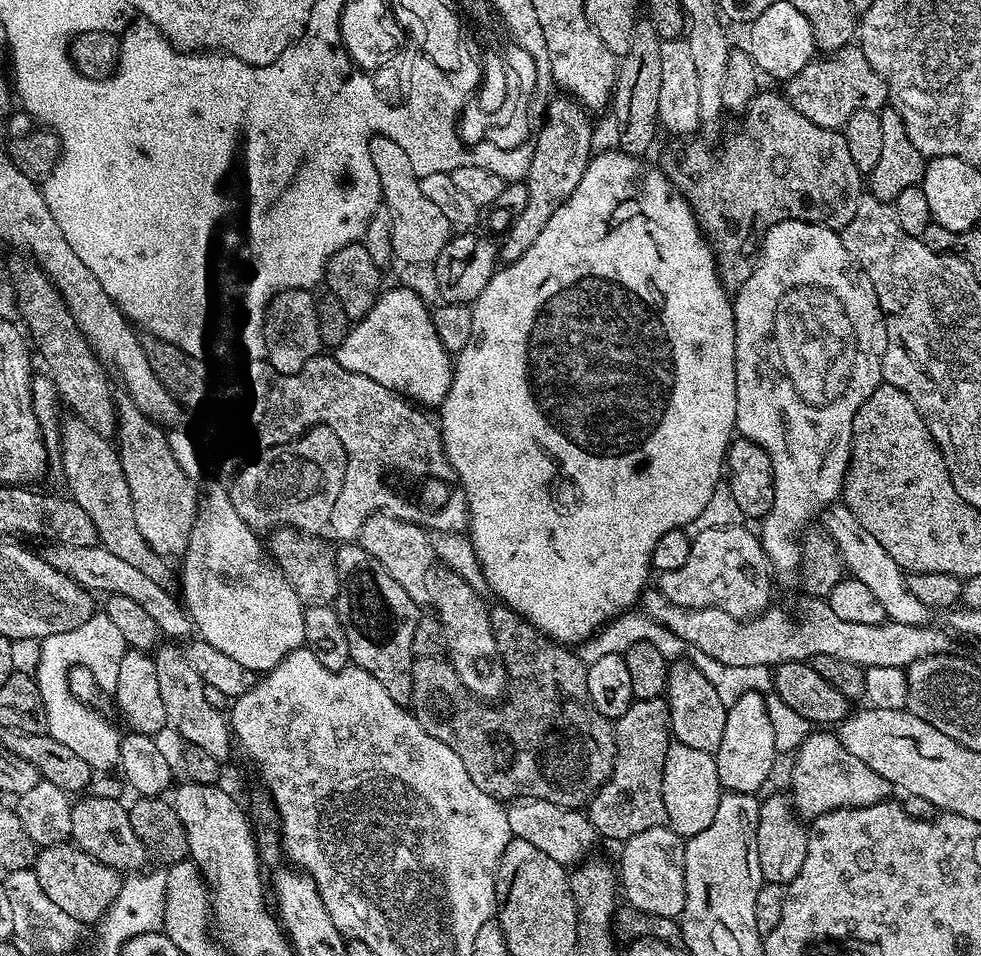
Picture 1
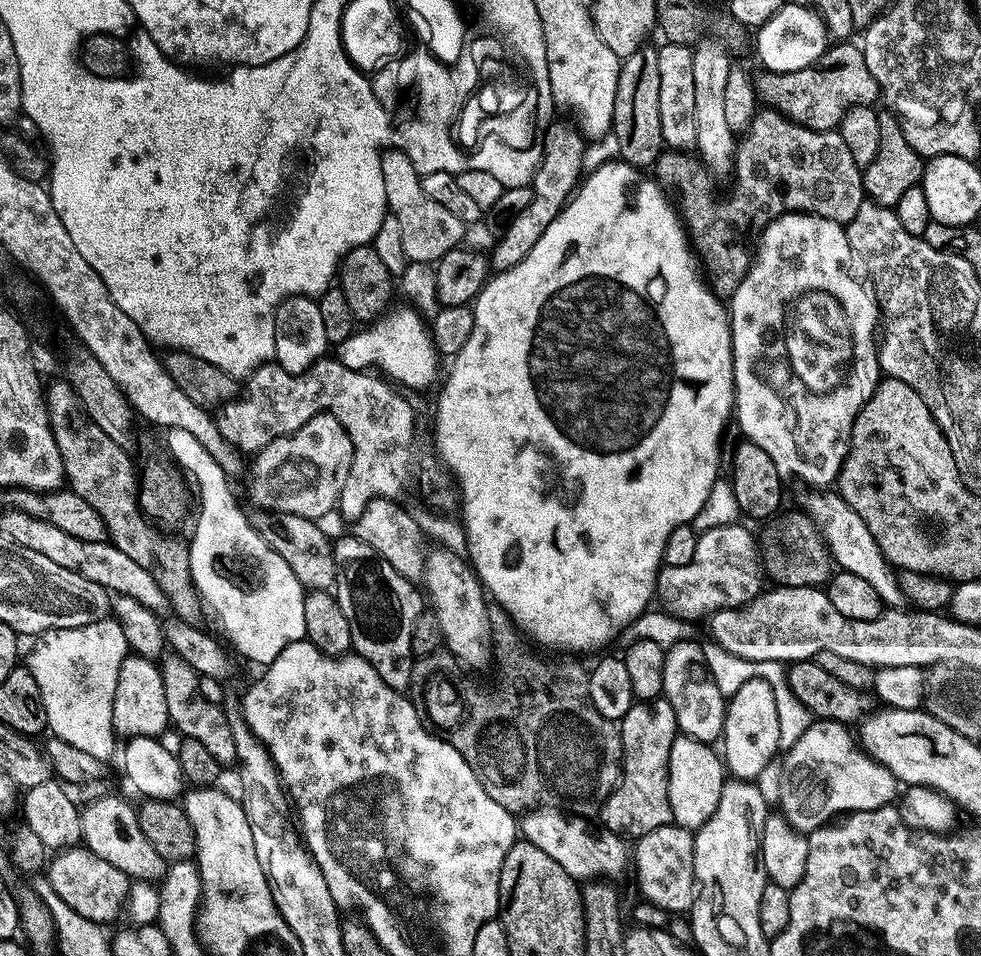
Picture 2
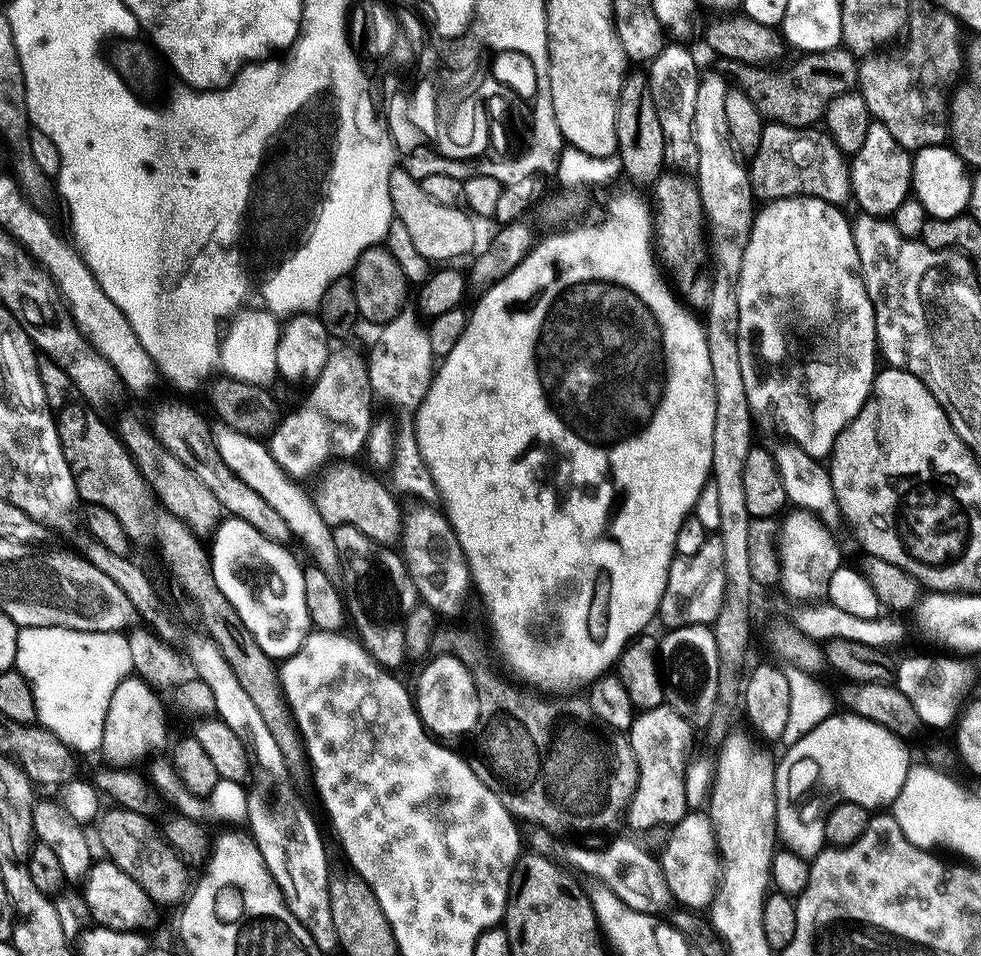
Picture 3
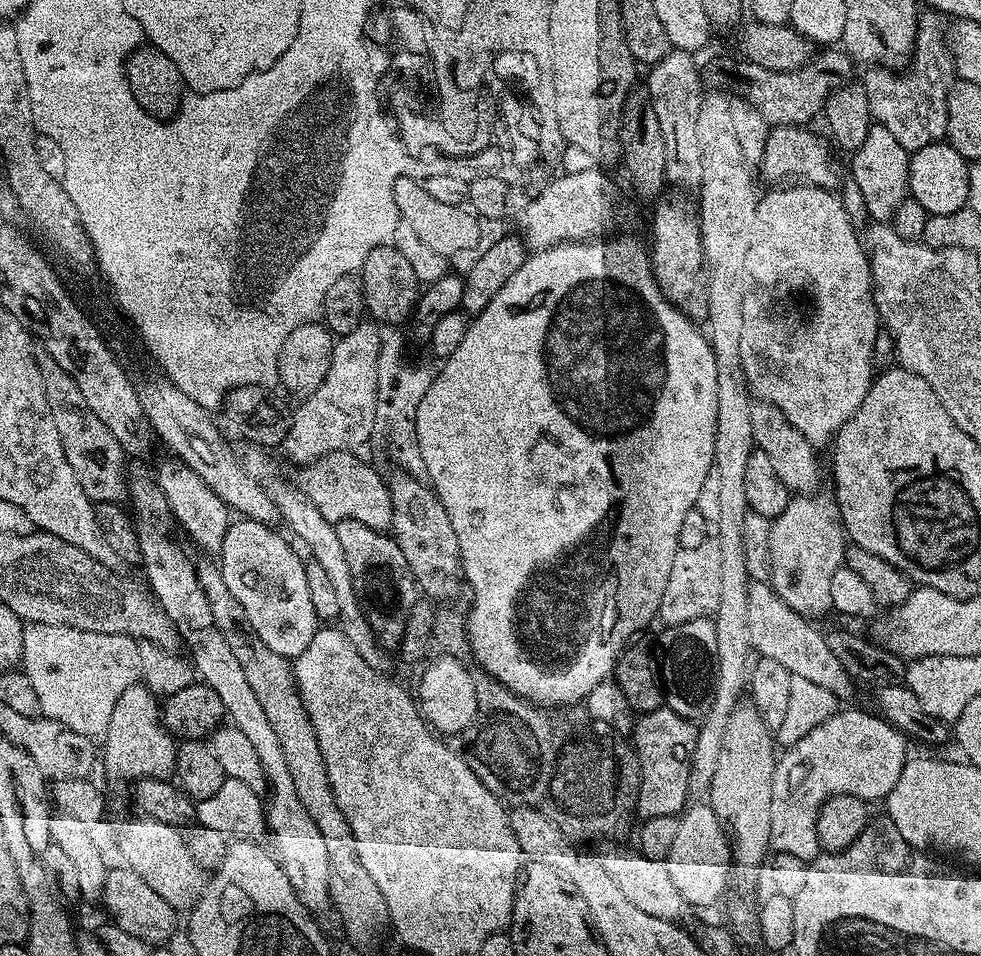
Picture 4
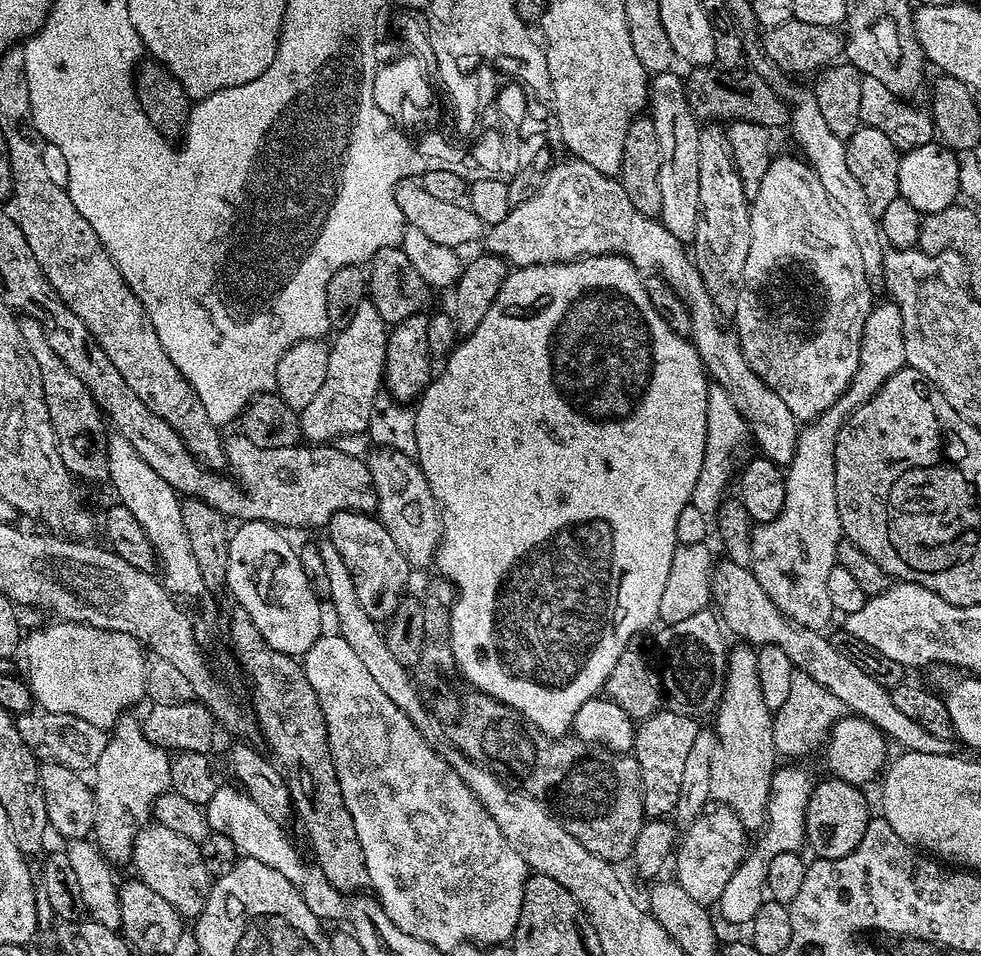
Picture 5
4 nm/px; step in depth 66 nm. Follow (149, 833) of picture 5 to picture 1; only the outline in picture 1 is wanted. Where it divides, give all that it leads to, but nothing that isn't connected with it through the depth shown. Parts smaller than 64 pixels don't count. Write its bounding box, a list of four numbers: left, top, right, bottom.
[71,794,150,874]

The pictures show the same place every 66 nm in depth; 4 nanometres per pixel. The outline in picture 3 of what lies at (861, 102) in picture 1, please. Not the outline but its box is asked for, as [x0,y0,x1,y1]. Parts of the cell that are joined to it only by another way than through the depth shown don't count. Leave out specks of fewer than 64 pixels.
[718,46,858,128]

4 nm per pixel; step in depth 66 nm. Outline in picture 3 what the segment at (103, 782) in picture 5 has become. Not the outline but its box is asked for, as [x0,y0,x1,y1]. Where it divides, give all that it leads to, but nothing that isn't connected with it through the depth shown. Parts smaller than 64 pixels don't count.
[102,674,168,766]

